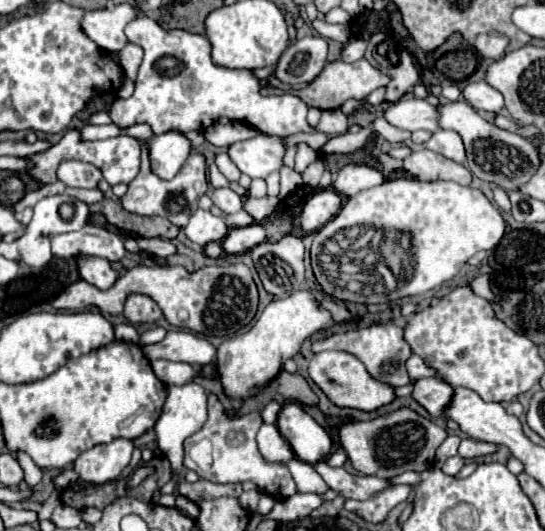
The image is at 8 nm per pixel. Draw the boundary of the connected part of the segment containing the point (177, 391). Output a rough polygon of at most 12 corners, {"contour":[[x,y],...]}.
{"contour":[[169,386],[157,446],[181,474],[183,440],[207,420],[207,392]]}

